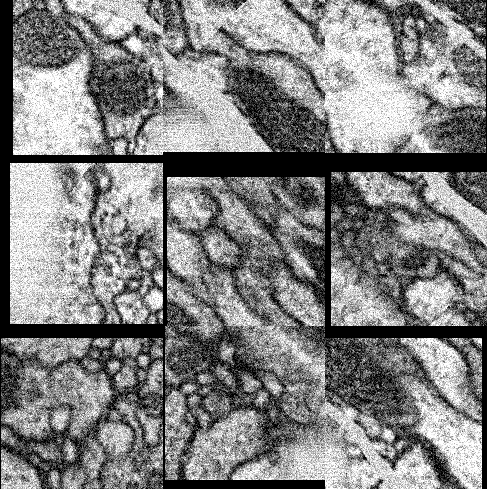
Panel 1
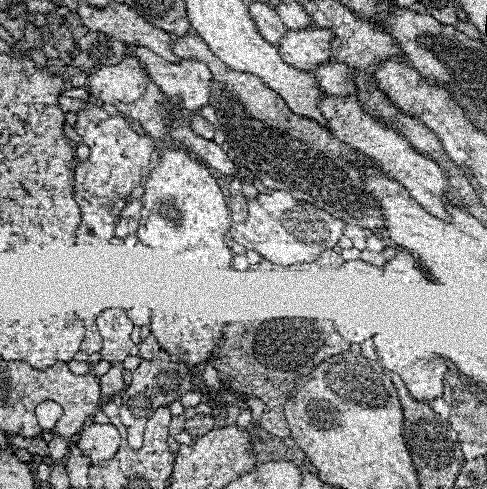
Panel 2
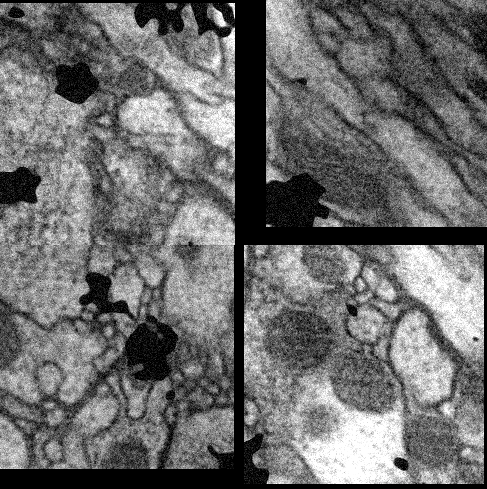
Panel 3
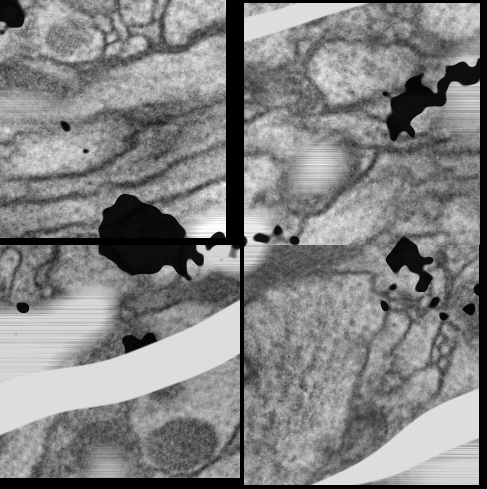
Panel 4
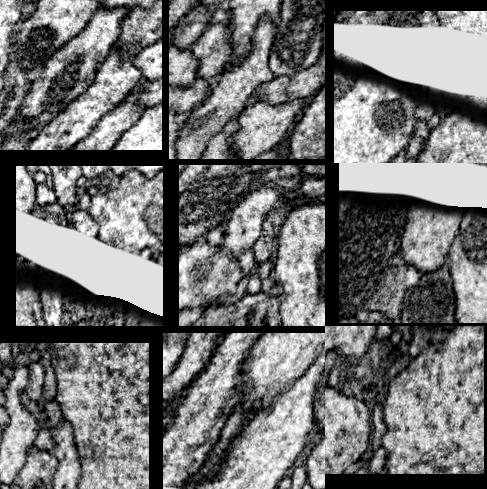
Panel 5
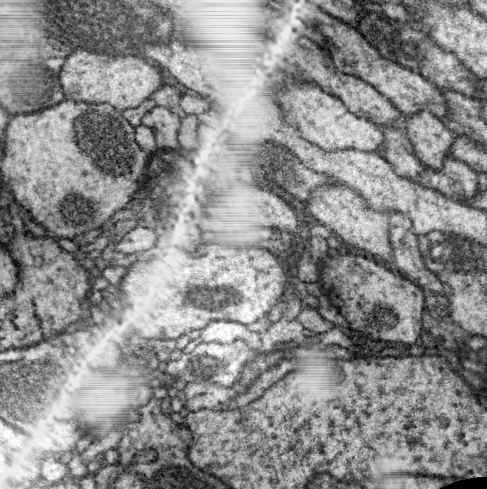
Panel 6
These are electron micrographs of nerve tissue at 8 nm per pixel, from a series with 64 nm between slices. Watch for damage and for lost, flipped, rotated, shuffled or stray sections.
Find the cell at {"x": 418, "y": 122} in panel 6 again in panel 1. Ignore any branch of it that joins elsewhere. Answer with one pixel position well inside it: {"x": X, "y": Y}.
{"x": 194, "y": 212}

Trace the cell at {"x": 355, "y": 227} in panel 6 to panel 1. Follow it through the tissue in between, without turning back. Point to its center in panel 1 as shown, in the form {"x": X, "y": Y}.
{"x": 203, "y": 72}

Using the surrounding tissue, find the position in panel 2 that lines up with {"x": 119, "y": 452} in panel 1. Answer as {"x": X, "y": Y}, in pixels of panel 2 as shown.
{"x": 105, "y": 451}

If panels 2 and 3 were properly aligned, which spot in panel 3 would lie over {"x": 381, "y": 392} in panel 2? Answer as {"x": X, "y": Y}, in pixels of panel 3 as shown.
{"x": 389, "y": 396}

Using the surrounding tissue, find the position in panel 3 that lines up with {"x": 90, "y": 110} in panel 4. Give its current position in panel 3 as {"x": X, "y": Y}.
{"x": 408, "y": 199}

